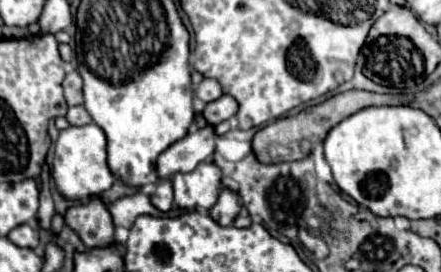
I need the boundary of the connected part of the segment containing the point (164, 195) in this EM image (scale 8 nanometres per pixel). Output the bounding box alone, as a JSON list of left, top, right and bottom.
[151,180,173,212]

